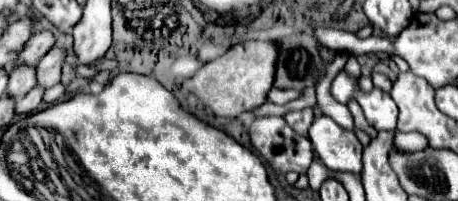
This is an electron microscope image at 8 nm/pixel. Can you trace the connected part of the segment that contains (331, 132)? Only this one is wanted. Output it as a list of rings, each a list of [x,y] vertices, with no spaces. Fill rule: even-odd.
[[[315,117],[309,127],[309,139],[321,161],[333,171],[361,173],[363,145],[353,131],[343,129],[331,117]]]

